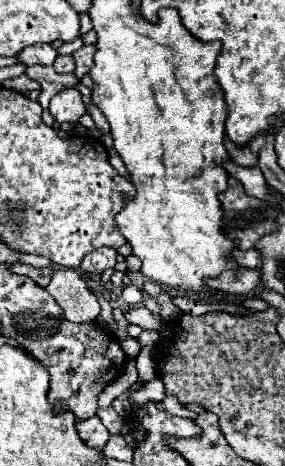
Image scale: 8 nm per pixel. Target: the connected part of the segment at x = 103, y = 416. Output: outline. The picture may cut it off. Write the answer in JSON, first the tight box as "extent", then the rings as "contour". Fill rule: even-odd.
{"extent":[97,406,123,435],"contour":[[[112,406],[106,409],[99,409],[97,416],[100,417],[101,422],[108,429],[111,435],[117,435],[121,433],[123,418],[120,417]]]}

